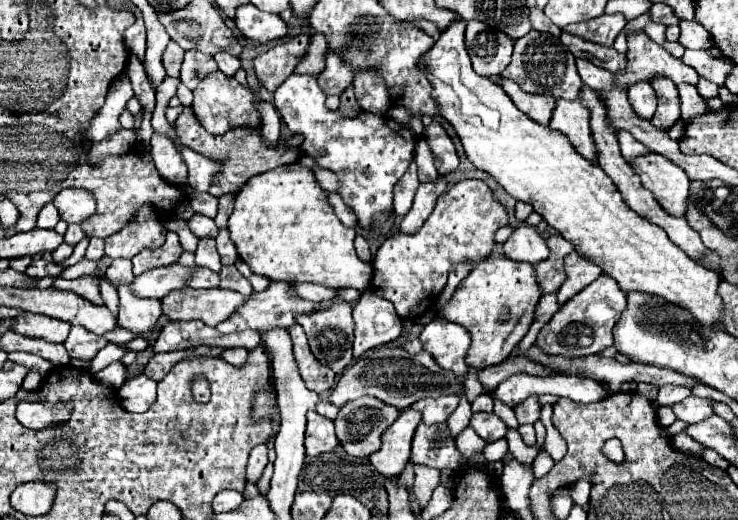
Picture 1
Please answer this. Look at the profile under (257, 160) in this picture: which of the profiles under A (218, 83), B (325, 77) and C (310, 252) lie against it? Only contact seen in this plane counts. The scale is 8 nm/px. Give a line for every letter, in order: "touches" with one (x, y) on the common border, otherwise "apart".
A: touches (218, 134)
B: apart
C: touches (263, 173)

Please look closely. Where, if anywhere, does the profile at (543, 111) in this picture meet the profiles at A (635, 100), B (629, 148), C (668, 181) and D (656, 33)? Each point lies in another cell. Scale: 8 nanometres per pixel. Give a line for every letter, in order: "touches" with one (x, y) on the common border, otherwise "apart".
A: apart
B: apart
C: apart
D: apart

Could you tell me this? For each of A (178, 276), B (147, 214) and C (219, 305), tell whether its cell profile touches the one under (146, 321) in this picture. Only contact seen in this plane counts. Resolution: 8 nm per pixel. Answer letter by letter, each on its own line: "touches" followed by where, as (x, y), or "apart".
A: touches (141, 297)
B: apart
C: touches (160, 305)

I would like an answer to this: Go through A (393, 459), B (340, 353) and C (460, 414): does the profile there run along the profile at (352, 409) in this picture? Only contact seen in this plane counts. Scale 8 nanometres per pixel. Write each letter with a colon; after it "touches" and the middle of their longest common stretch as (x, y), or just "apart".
A: touches (382, 435)
B: apart
C: touches (372, 397)

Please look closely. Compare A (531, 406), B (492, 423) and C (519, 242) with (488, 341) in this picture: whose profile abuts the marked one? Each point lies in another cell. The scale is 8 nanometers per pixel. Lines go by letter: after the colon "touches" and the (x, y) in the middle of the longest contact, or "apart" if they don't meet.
A: apart
B: apart
C: touches (515, 260)

